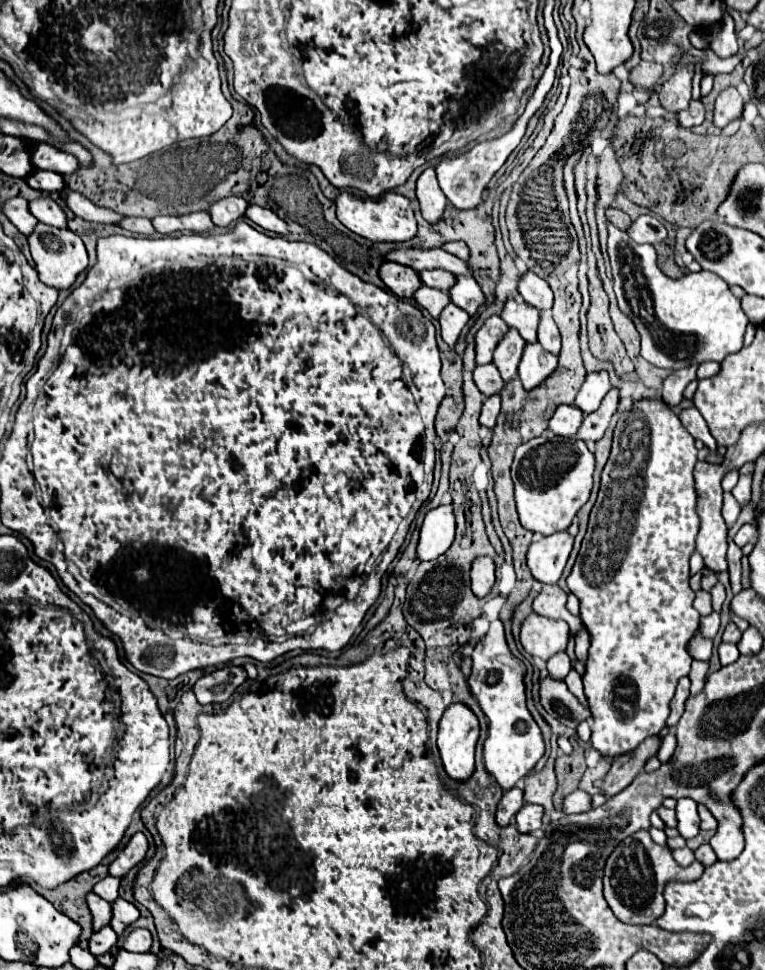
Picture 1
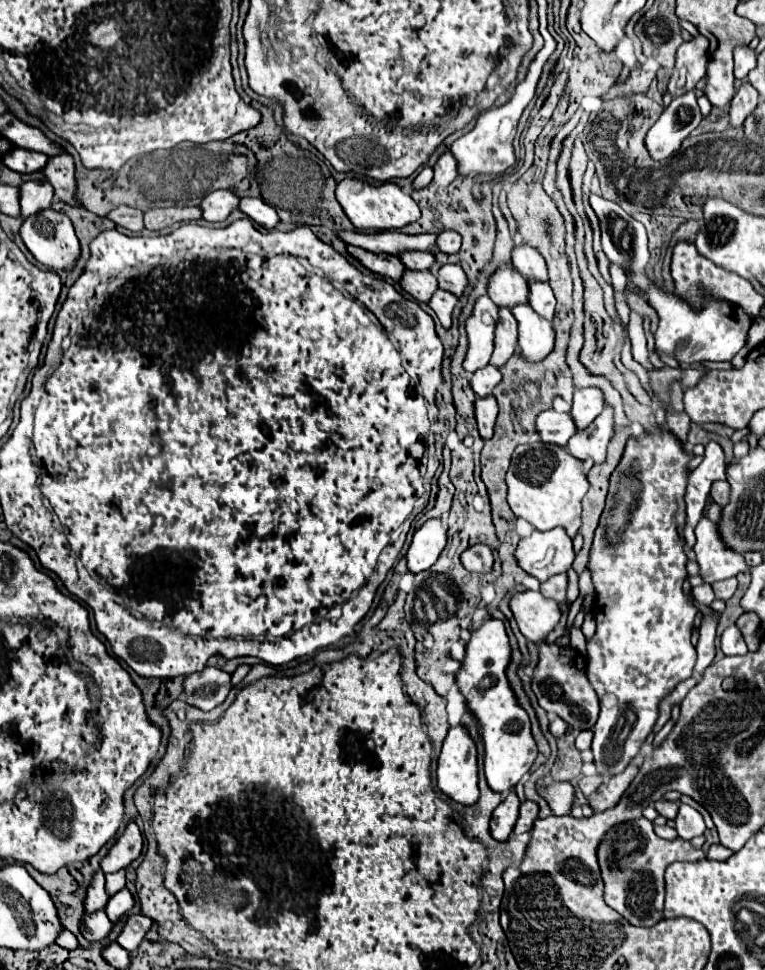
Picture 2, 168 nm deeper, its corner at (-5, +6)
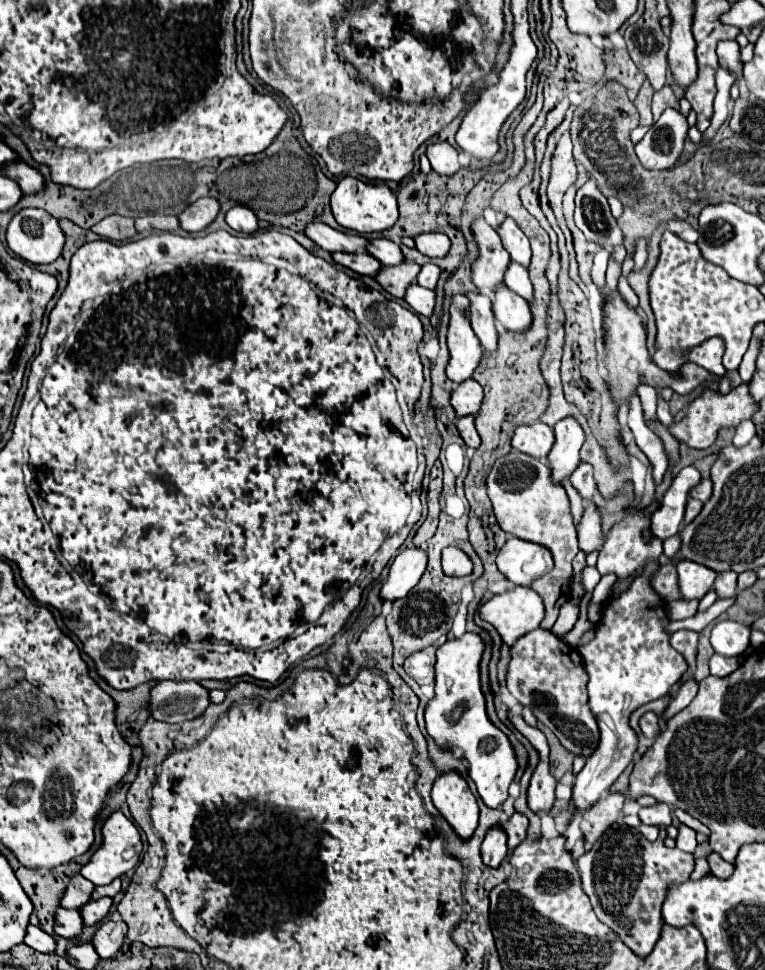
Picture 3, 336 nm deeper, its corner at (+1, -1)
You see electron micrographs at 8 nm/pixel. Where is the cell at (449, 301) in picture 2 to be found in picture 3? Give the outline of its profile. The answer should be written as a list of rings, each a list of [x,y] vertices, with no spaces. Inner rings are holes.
[[[411,284],[405,292],[405,298],[403,298],[417,314],[423,314],[423,316],[431,316],[433,308],[435,308],[435,292],[433,290],[427,290],[427,288],[421,288],[419,284]]]

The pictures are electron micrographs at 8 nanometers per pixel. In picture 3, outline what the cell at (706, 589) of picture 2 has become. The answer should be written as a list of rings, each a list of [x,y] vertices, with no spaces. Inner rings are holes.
[[[675,600],[671,604],[667,604],[669,608],[669,618],[671,620],[683,620],[683,618],[689,618],[689,616],[695,616],[697,610],[699,610],[699,600]]]

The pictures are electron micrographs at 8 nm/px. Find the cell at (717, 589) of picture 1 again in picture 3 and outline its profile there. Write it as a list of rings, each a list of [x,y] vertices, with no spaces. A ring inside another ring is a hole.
[[[723,572],[715,580],[715,590],[719,598],[731,598],[737,590],[737,574],[735,572]]]

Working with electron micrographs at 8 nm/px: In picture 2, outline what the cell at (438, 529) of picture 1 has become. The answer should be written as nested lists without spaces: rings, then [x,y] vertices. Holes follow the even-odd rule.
[[[429,519],[423,523],[419,531],[415,531],[411,547],[407,551],[407,563],[409,571],[419,573],[429,569],[435,559],[439,559],[439,553],[447,545],[447,527],[441,519]]]

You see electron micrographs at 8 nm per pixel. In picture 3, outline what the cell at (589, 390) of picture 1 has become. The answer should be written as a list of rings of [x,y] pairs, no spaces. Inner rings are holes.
[[[565,418],[557,422],[553,430],[555,430],[555,442],[547,460],[551,468],[551,480],[563,486],[563,480],[567,480],[581,462],[579,450],[583,446],[585,434],[573,418]]]

